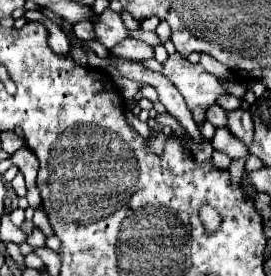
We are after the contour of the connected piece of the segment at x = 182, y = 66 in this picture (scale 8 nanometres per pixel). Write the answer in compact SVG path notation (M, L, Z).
M179 52L171 54L163 64L163 76L167 76L183 94L195 122L203 122L205 110L215 104L217 96L225 94L217 76L205 72L201 64L191 64Z

